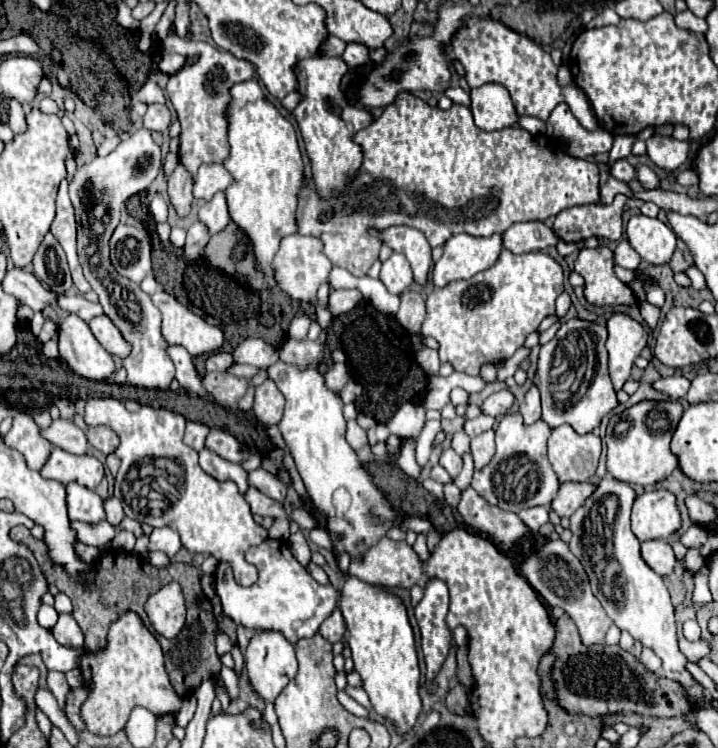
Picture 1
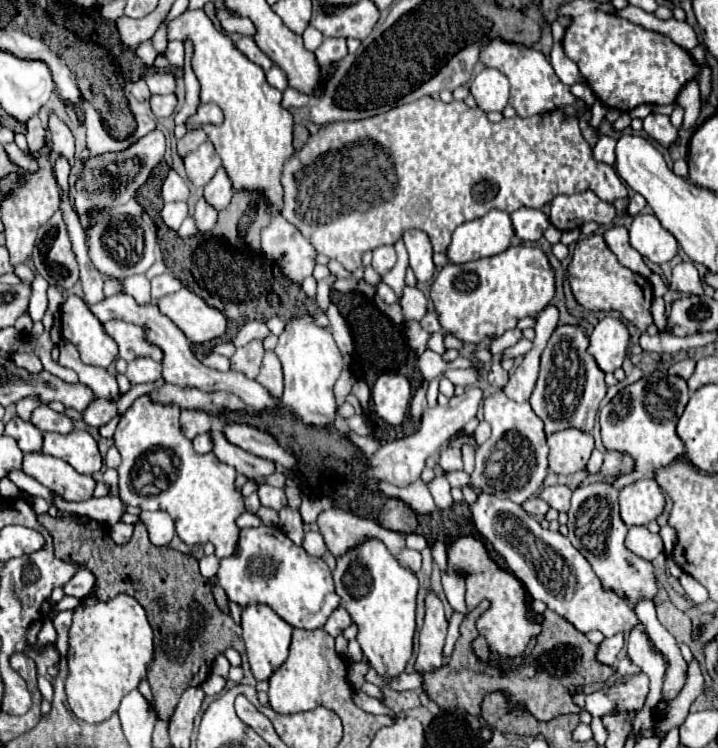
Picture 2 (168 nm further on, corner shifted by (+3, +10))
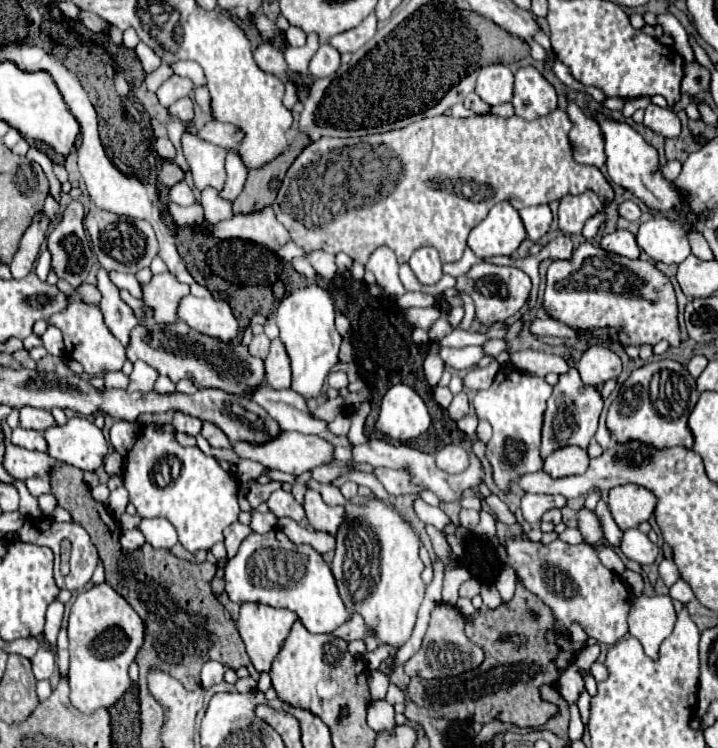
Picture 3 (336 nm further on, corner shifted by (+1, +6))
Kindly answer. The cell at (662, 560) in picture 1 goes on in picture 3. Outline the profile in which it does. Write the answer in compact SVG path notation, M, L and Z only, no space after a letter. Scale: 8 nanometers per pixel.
M627 529L621 539L621 553L631 561L649 565L657 559L659 547L655 543L651 543L649 537L645 533L641 533L639 529Z

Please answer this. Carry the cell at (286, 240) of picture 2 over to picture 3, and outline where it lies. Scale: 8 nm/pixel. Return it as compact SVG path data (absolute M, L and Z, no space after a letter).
M271 207L257 211L253 215L235 215L227 221L221 221L215 225L213 235L217 239L247 239L265 245L271 251L279 251L283 245L291 241L287 229L277 221Z

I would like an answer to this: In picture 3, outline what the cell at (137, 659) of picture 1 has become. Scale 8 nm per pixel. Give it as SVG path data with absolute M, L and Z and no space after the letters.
M107 583L77 595L69 613L69 687L71 703L85 715L117 703L131 687L129 665L143 647L143 621L133 607Z

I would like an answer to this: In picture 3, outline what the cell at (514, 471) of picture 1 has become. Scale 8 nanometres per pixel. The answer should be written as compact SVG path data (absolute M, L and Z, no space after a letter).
M501 369L493 385L485 391L477 391L473 407L479 419L487 419L493 427L493 437L487 443L485 455L493 467L493 481L501 493L509 493L511 485L523 475L543 469L541 457L541 423L545 403L551 397L551 385L539 375L523 375L517 369Z

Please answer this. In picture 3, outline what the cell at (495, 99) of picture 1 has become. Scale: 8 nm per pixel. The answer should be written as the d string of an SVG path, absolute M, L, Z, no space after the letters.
M503 63L485 65L479 71L475 93L487 105L501 105L511 101L513 95L513 73Z

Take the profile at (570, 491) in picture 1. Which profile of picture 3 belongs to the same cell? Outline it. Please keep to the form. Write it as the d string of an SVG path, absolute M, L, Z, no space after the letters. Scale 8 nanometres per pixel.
M527 493L523 499L521 499L521 511L523 511L523 517L529 521L529 523L535 523L541 519L541 515L549 509L563 509L567 503L565 497L561 495L533 495L533 493Z

